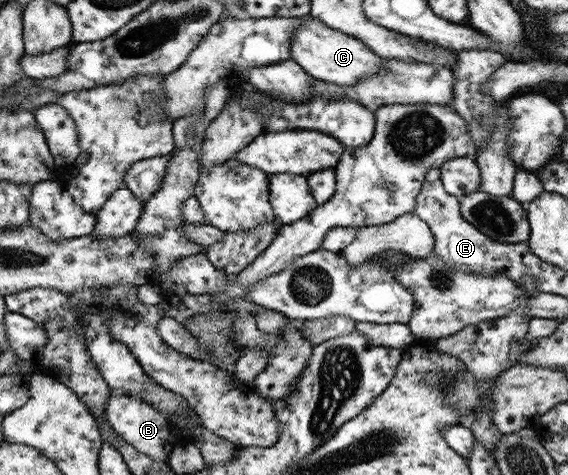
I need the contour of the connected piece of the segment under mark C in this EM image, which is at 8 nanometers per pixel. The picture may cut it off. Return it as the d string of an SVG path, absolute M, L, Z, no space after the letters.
M314 17L303 20L295 29L291 40L291 59L315 80L338 86L354 86L359 80L366 80L383 70L383 58L372 52L361 40L334 30Z

